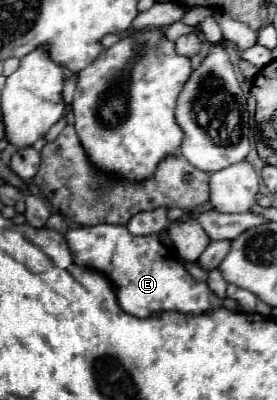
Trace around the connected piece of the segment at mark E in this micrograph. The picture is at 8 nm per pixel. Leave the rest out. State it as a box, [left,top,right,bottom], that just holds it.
[64,224,222,318]

